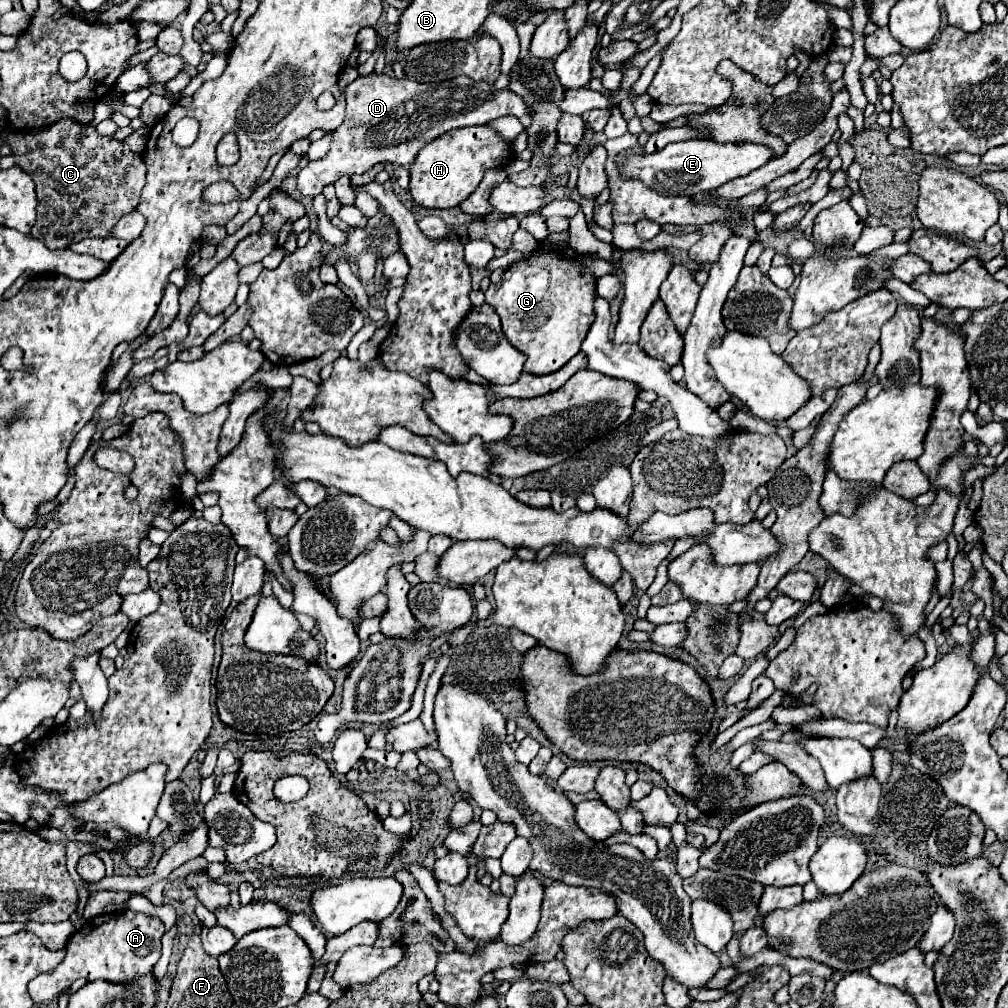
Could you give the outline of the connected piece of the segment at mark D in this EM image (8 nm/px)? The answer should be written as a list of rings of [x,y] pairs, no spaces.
[[[366,75],[366,77],[358,77],[356,81],[352,81],[346,91],[346,119],[342,121],[342,125],[334,131],[334,141],[332,147],[328,151],[326,157],[322,157],[316,163],[306,165],[304,169],[300,169],[300,173],[296,175],[296,187],[302,193],[302,197],[314,197],[318,193],[322,193],[322,187],[328,183],[334,183],[340,175],[354,175],[354,173],[366,173],[370,167],[374,167],[376,163],[398,163],[398,165],[410,165],[416,157],[416,153],[430,143],[432,139],[436,139],[438,135],[450,131],[450,129],[458,129],[458,127],[472,127],[472,125],[486,125],[490,119],[498,119],[502,115],[516,115],[524,127],[528,127],[528,123],[532,121],[524,101],[520,99],[520,95],[516,95],[510,89],[502,89],[496,91],[492,85],[488,83],[474,83],[472,79],[460,75],[454,77],[450,81],[444,83],[416,83],[410,79],[396,79],[396,77],[388,77],[388,75]]]

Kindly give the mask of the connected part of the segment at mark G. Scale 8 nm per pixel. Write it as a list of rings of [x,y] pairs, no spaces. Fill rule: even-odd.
[[[538,249],[526,261],[510,265],[502,281],[486,289],[486,303],[500,315],[502,331],[512,347],[526,355],[524,371],[550,375],[580,351],[580,343],[594,319],[594,291],[596,279],[582,275],[576,261],[564,261],[560,251]]]

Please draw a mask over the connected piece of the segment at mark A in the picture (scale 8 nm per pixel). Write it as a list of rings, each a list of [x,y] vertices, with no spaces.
[[[130,909],[116,915],[94,917],[86,921],[84,927],[70,937],[64,961],[50,973],[42,973],[28,983],[30,997],[34,1003],[54,1001],[64,989],[68,989],[80,977],[86,981],[104,979],[110,983],[132,983],[134,979],[148,975],[154,963],[160,959],[162,935],[164,925],[158,917],[134,913]]]

